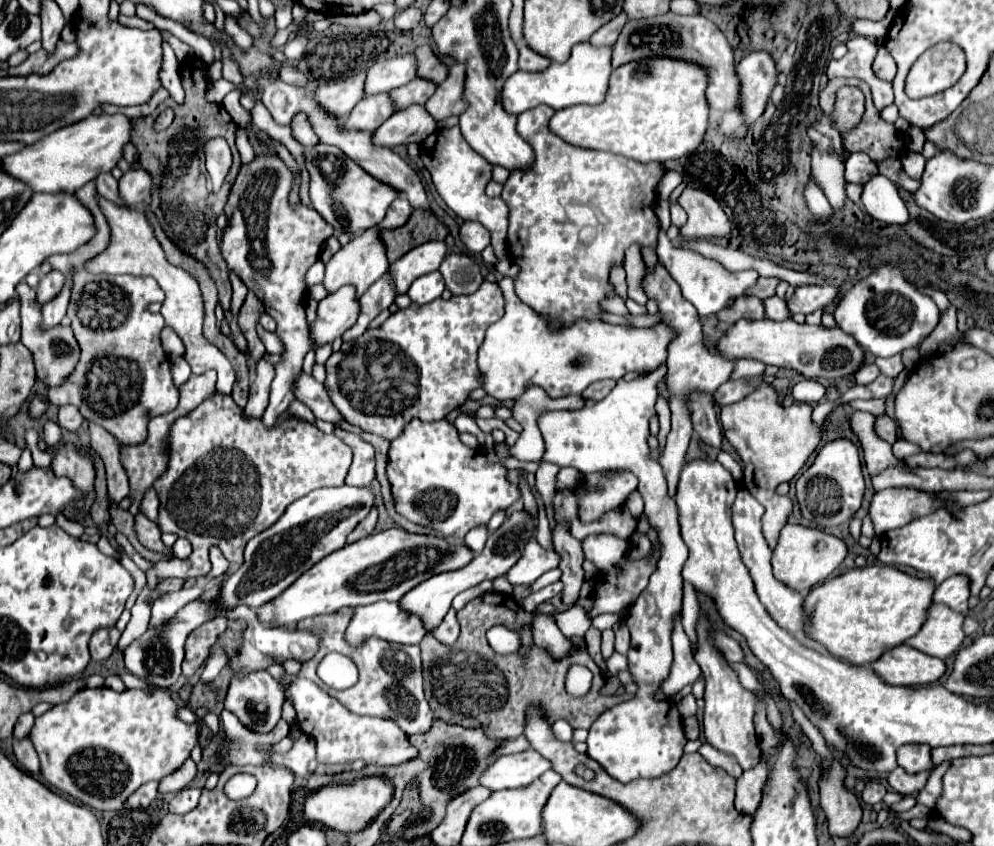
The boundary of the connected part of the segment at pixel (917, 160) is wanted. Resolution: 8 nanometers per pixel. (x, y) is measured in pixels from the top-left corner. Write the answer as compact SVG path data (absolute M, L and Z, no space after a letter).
M905 153L901 157L901 163L903 163L903 169L905 173L911 177L911 179L919 179L921 173L923 173L923 167L925 167L925 157L921 153Z

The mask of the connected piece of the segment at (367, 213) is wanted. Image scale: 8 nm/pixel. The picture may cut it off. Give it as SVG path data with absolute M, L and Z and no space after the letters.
M319 143L317 147L307 149L307 169L311 175L311 203L319 215L335 229L335 233L357 235L369 227L379 225L389 205L399 197L397 189L371 177L357 163L351 163L351 159L345 157L337 147Z

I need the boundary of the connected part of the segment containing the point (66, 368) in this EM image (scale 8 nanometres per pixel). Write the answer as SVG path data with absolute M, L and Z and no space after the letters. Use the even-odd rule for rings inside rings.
M25 281L21 285L17 285L17 299L21 303L21 343L33 353L37 377L41 381L45 381L47 385L55 387L61 383L61 379L67 377L69 371L73 371L73 365L77 363L77 357L79 357L79 345L71 333L71 327L57 325L49 331L39 329L41 307L35 301L35 289L29 287Z

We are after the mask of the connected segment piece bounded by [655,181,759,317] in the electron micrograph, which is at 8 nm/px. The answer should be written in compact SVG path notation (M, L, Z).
M683 181L672 192L668 201L659 200L655 206L656 215L660 221L659 231L659 243L657 243L657 255L659 255L659 263L671 273L671 277L679 283L681 291L683 291L683 297L695 305L699 317L709 317L709 315L715 315L717 311L721 311L725 307L725 303L731 299L731 297L739 297L745 293L745 289L749 289L749 285L753 285L757 281L757 271L739 271L739 273L731 273L727 271L721 263L717 261L711 261L711 259L705 259L701 257L699 253L695 251L687 251L687 249L677 249L671 245L671 241L667 239L665 233L665 226L671 225L670 219L670 204L676 202L683 190L687 187L687 183Z

